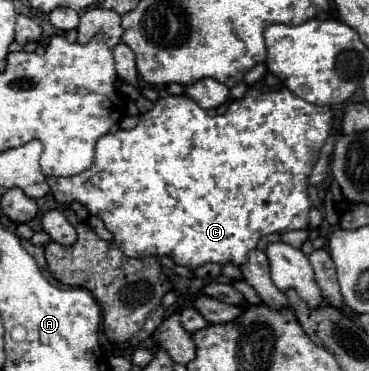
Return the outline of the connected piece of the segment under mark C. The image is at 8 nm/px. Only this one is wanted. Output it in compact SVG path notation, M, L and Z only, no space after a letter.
M251 89L251 91L247 91L247 95L243 99L231 101L231 105L227 107L227 111L223 115L213 115L213 117L187 95L165 97L165 99L159 99L151 111L141 115L139 125L135 129L119 129L117 133L103 135L95 145L97 155L95 155L91 169L87 169L79 175L73 175L73 177L55 177L55 179L49 179L47 183L49 183L51 193L55 195L57 201L61 201L61 203L79 201L89 209L91 215L103 219L105 227L113 233L115 245L119 245L119 249L123 249L123 253L127 253L127 257L171 255L177 265L191 267L191 269L195 269L203 263L209 263L209 261L219 263L219 265L221 263L241 265L247 261L247 253L257 247L257 241L263 235L285 233L285 231L293 231L293 229L307 229L309 209L311 209L311 203L307 197L307 179L319 159L319 151L325 145L329 131L331 131L331 119L333 119L331 107L307 103L301 97L297 97L295 93L291 93L289 89L281 89L281 91L273 91L273 93L259 93L259 91Z

